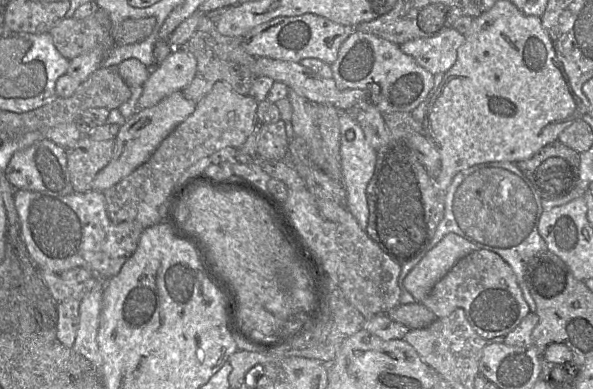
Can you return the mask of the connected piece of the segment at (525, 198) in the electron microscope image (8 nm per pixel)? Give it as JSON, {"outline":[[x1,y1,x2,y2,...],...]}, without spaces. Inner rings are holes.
{"outline":[[486,162,460,171,446,190,444,217,438,224,433,238,414,259,401,266,398,277,398,286,401,289,400,304,416,302,403,284,407,274,445,235,456,233,478,249,493,251,506,261,521,289,527,288,536,310,535,301,526,283,525,272,533,256,548,250,538,231,542,213,541,198,527,177,517,168,516,162]]}

